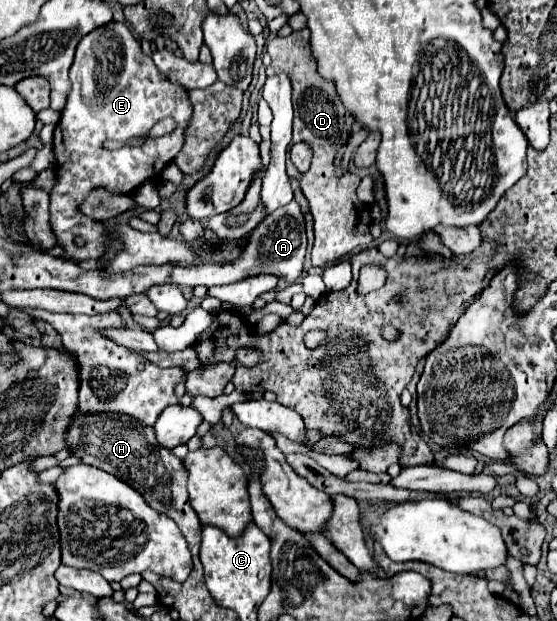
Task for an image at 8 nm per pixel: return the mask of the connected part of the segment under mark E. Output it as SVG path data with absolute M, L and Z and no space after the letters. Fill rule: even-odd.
M111 21L81 39L81 43L77 45L75 61L71 65L71 83L73 83L73 89L67 97L65 109L61 111L61 119L59 119L59 123L55 127L55 135L53 135L55 185L49 191L49 197L51 197L49 223L57 237L57 245L65 249L63 259L67 259L71 263L81 263L85 259L103 257L107 251L105 241L109 237L109 231L103 225L103 221L91 219L81 211L81 205L83 205L87 193L91 189L101 187L109 193L129 195L147 181L161 181L159 175L161 175L163 167L167 167L167 163L171 163L175 159L175 155L183 149L183 135L185 135L187 123L191 121L193 107L191 107L187 89L171 83L163 73L159 73L153 59L143 55L141 45L133 37L131 29L125 23L117 23L117 21ZM163 117L173 117L177 121L177 129L165 137L147 137L151 127ZM133 139L143 139L143 143L131 145L129 141L133 141ZM105 141L119 141L121 147L107 151L107 149L103 149ZM75 237L83 237L87 245L75 247Z

